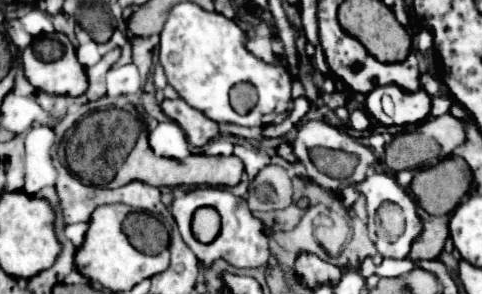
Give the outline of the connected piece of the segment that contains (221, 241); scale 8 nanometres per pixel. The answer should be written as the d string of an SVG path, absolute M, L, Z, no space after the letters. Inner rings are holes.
M195 188L183 196L177 196L173 200L173 206L171 206L171 214L173 218L177 220L177 226L179 226L179 232L185 240L185 244L193 250L193 254L203 262L203 264L211 264L213 260L217 258L223 258L227 260L231 266L235 268L259 268L259 266L267 266L269 262L269 248L267 248L267 236L263 232L263 224L261 220L257 220L247 202L235 194L231 194L227 188ZM201 206L213 206L217 208L217 212L221 214L221 232L219 236L211 242L211 244L201 244L191 228L189 228L189 222L191 222L191 216L197 208Z

